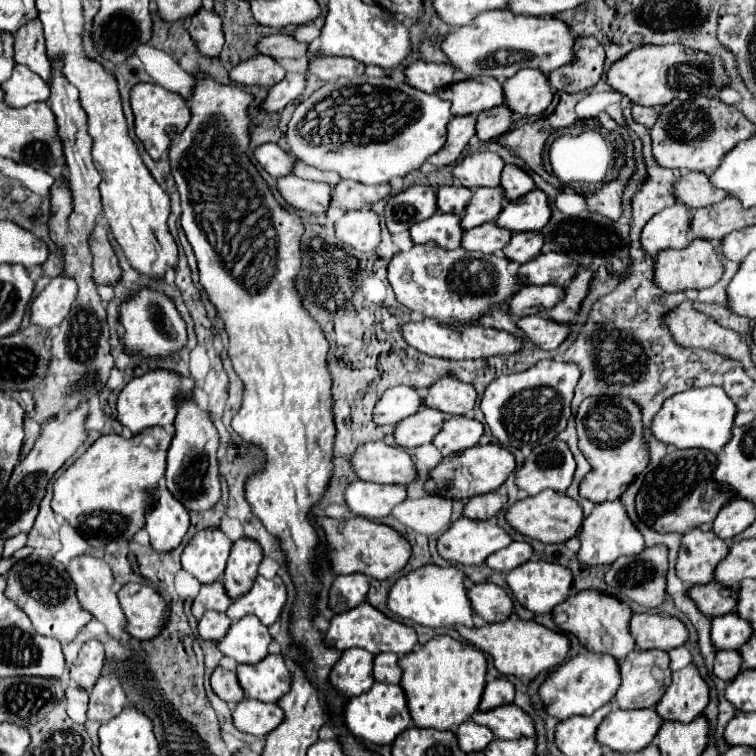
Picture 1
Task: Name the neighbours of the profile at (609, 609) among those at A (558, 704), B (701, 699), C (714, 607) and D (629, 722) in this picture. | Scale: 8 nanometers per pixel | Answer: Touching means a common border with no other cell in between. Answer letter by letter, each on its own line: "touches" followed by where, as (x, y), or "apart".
A: touches (602, 653)
B: apart
C: apart
D: apart

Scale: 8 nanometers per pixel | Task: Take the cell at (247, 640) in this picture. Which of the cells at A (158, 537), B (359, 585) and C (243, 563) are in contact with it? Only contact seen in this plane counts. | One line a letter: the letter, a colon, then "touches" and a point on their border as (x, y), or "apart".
A: apart
B: apart
C: apart

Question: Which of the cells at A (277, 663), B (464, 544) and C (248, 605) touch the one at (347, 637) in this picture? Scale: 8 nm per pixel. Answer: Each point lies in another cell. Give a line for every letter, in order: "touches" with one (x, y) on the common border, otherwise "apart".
A: apart
B: apart
C: apart

